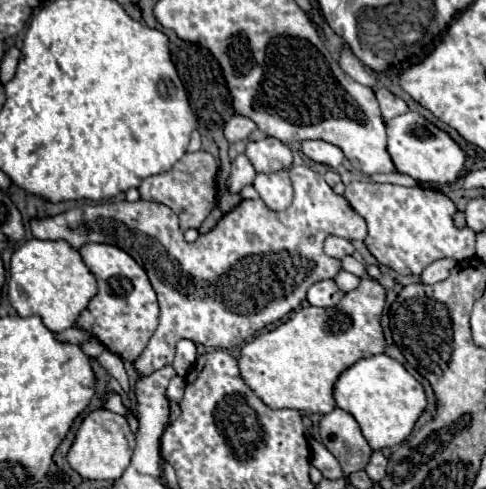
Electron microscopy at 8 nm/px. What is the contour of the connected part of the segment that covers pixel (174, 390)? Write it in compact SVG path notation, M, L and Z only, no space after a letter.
M175 376L167 388L167 400L171 404L179 404L179 400L183 398L183 390L185 390L185 380L181 376Z

